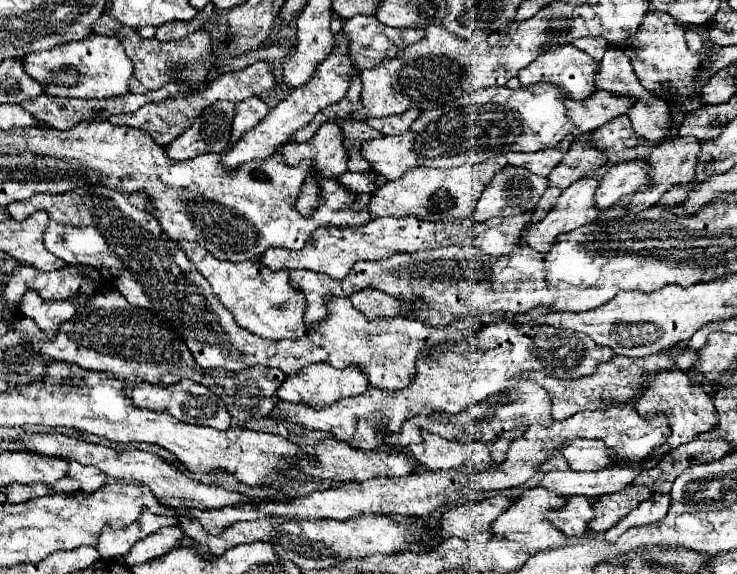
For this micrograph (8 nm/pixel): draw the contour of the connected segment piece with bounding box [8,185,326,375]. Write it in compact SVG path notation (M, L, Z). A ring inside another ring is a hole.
M86 185L82 193L42 193L24 201L12 201L8 203L8 213L22 221L34 211L46 209L50 215L44 235L46 249L68 265L96 267L104 281L120 291L130 305L154 311L186 341L196 363L204 369L224 367L228 371L240 371L250 365L266 365L292 375L306 365L326 361L326 351L314 347L306 337L272 341L236 325L232 313L218 301L210 283L196 271L180 245L166 239L158 227L158 219L150 211L150 203L144 191L122 193L104 185Z

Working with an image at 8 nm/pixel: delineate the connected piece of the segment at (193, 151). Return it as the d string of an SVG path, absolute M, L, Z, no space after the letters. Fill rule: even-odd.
M228 101L208 107L196 119L196 123L192 123L192 127L182 133L182 137L174 139L166 147L166 153L172 159L182 161L182 159L192 159L208 151L214 151L214 153L226 151L232 117L234 117L234 105Z

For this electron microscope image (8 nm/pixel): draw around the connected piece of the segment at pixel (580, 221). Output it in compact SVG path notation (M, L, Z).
M582 177L582 179L578 179L576 183L572 183L570 187L566 187L564 193L556 199L556 205L548 211L548 215L546 215L542 221L532 223L532 225L522 233L522 239L524 239L530 247L534 247L536 251L548 251L550 245L554 243L556 235L574 231L574 229L578 229L578 227L590 223L590 221L596 221L598 211L594 211L594 205L592 205L592 195L594 195L596 187L598 187L598 181L592 179L592 177Z

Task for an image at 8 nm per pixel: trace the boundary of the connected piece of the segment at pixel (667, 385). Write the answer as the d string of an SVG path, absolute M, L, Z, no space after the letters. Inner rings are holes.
M660 369L656 373L644 375L644 379L646 379L646 385L636 389L638 393L636 393L634 401L632 401L634 409L640 415L654 415L658 411L666 413L666 409L670 409L670 413L668 413L670 435L664 445L672 445L672 447L660 447L658 451L654 451L654 459L648 459L644 463L644 467L654 467L654 463L664 453L668 453L670 449L692 441L696 435L700 435L704 431L712 431L716 427L716 419L714 419L712 397L706 391L702 391L700 385L692 385L690 377L684 371L680 371L680 369L670 369L670 371L668 369Z

